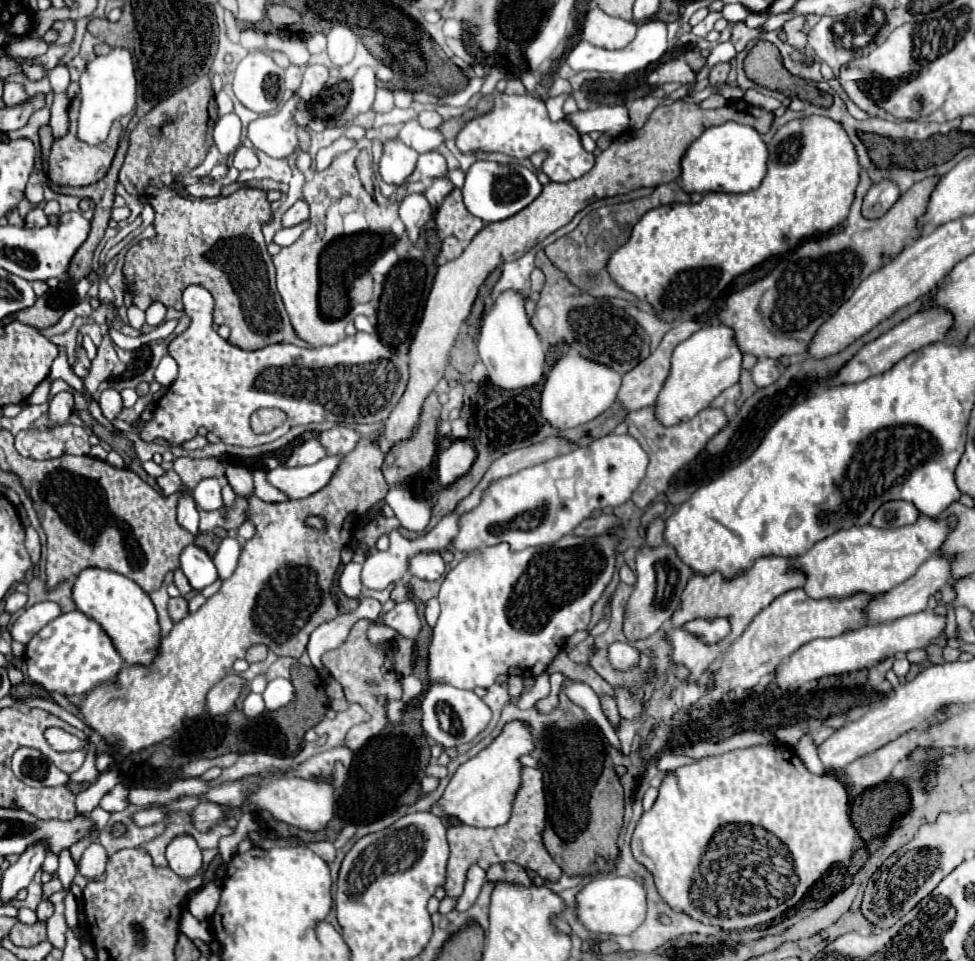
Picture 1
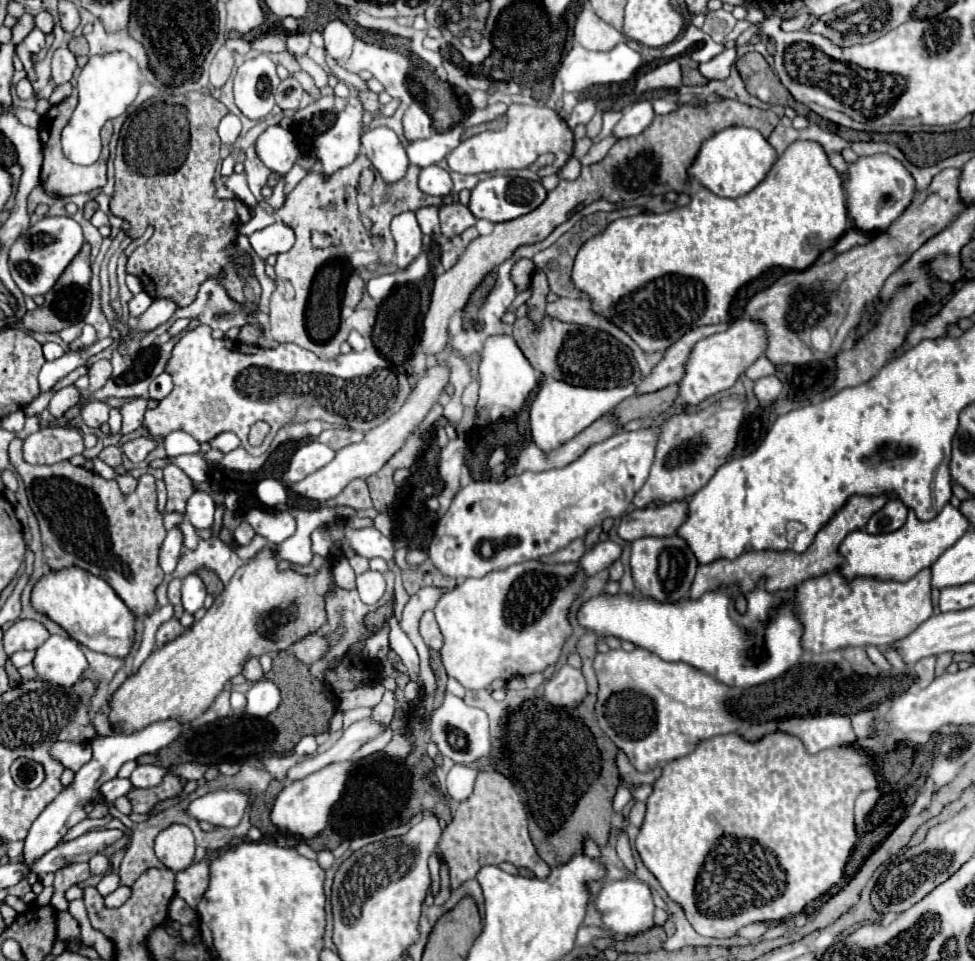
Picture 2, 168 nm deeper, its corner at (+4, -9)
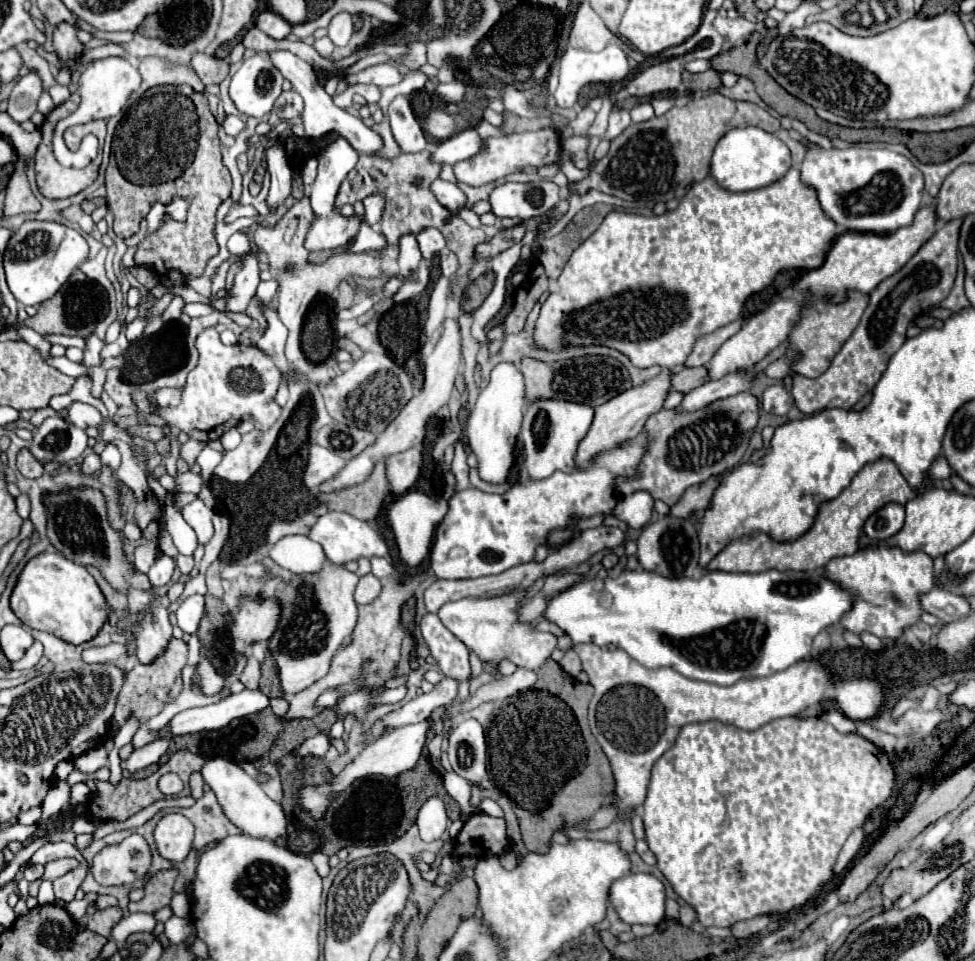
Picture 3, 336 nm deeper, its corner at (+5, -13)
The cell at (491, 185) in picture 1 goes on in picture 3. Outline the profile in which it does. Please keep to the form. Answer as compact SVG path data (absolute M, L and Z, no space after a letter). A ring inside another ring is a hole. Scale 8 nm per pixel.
M551 180L517 184L507 182L489 194L491 212L497 218L533 218L543 216L559 202L559 186Z

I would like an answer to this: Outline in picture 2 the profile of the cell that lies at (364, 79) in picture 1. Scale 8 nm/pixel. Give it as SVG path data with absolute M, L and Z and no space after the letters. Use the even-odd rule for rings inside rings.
M348 98L348 108L338 114L336 124L314 140L314 152L322 162L324 178L356 160L360 152L360 118L362 104Z

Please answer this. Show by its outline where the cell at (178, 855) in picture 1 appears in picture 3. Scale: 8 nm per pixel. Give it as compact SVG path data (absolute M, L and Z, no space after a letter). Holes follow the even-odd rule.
M181 814L163 816L155 828L155 844L165 860L183 862L193 848L193 824Z

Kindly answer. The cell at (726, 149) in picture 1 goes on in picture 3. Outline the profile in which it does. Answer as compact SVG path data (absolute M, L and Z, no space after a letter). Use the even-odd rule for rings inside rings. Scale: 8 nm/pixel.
M733 128L715 146L711 156L711 178L729 192L747 192L773 184L791 168L789 148L771 132L761 128Z

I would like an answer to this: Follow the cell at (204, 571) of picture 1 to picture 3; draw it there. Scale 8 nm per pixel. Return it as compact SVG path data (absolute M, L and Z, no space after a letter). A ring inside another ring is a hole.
M193 594L193 596L185 598L175 614L177 614L179 628L187 634L195 634L199 628L199 620L203 616L203 596Z

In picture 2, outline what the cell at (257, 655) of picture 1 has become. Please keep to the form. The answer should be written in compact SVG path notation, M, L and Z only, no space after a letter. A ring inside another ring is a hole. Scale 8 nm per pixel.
M250 658L246 664L244 664L244 670L242 670L244 678L250 680L250 682L256 682L256 680L262 680L262 666L258 662L258 658Z

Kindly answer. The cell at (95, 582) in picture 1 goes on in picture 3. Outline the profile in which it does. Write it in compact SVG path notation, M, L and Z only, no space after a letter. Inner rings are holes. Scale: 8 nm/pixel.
M43 552L25 564L11 594L11 608L29 628L55 634L75 646L95 638L111 616L111 606L87 568L65 560L59 552Z

